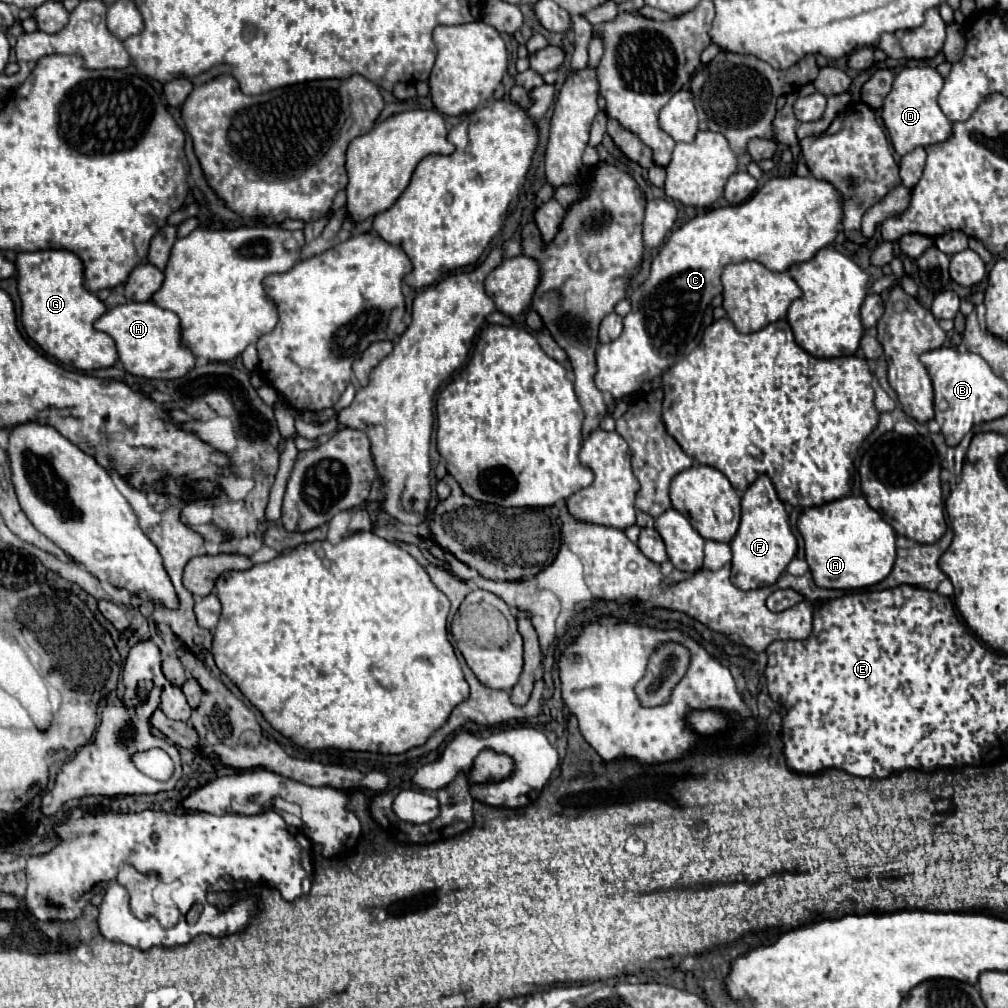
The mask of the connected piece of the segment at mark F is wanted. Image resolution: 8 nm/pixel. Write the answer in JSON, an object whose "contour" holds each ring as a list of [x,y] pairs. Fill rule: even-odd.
{"contour":[[[759,476],[759,480],[755,480],[741,498],[741,524],[731,540],[731,582],[741,590],[773,586],[797,554],[797,540],[791,531],[789,516],[771,480],[767,476]]]}

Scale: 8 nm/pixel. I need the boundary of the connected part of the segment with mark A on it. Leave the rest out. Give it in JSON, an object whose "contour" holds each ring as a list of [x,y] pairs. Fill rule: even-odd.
{"contour":[[[845,496],[821,508],[809,508],[799,516],[797,526],[805,540],[805,560],[819,588],[869,588],[885,580],[893,570],[895,530],[863,496]]]}

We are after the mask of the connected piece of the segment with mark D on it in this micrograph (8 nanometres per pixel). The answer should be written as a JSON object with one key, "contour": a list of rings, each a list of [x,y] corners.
{"contour":[[[928,65],[906,67],[895,76],[893,90],[887,94],[883,104],[883,122],[889,130],[893,148],[899,156],[913,152],[917,146],[941,144],[953,134],[951,120],[943,114],[937,104],[937,96],[943,88],[943,76]]]}

